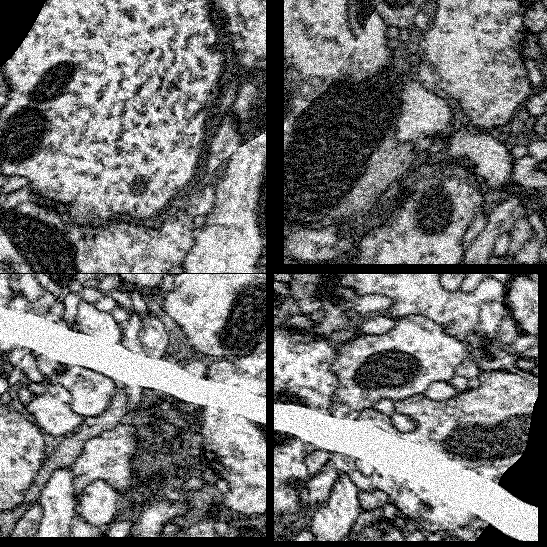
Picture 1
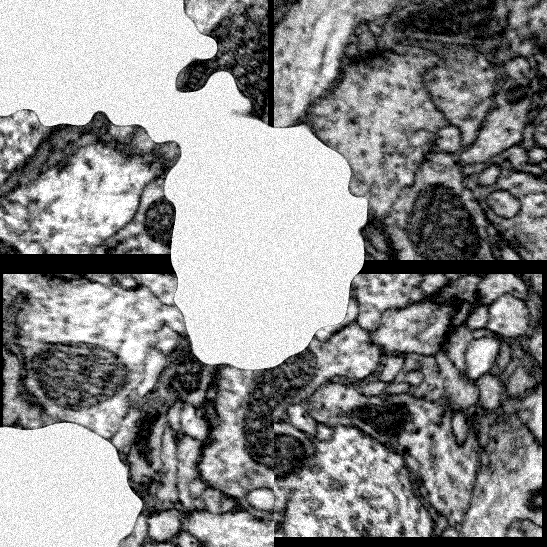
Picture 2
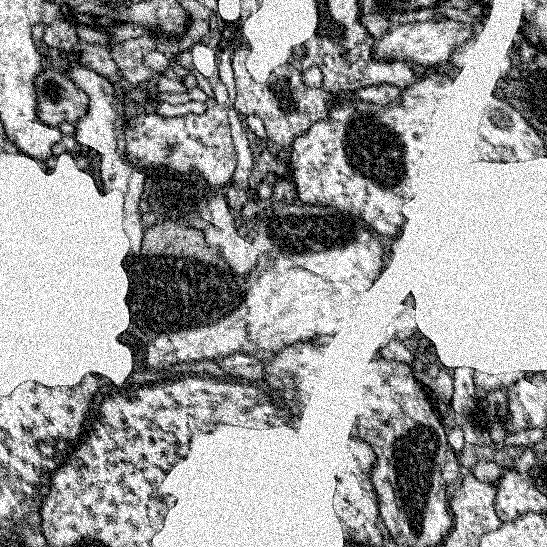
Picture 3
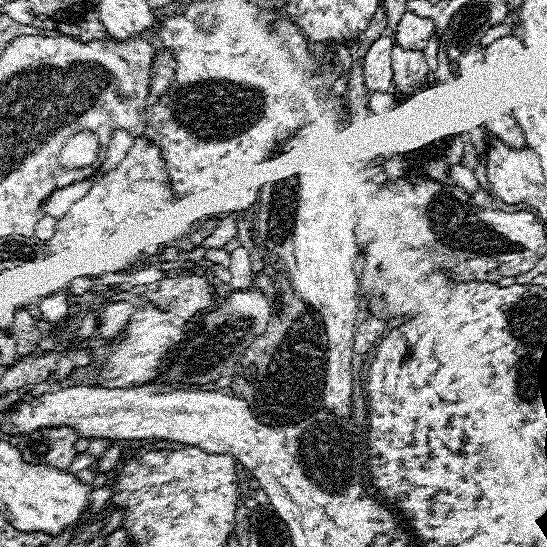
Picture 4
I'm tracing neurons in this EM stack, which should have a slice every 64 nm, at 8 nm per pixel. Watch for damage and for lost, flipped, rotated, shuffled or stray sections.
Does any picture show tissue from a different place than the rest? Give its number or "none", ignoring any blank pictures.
none

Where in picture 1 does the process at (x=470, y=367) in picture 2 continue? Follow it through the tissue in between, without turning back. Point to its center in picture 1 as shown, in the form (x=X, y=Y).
(x=102, y=326)

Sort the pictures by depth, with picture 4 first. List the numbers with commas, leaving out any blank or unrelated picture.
4, 3, 1, 2

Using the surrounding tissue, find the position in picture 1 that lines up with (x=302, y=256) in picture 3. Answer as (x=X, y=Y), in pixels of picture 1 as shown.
(x=232, y=299)

